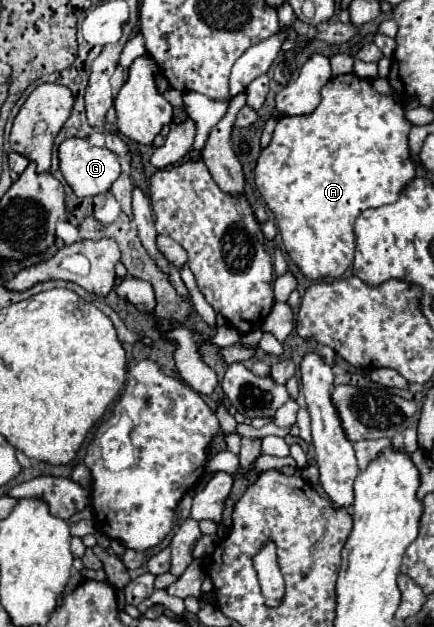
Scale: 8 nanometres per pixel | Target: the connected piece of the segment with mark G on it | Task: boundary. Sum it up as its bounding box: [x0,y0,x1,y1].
[58,137,120,197]

